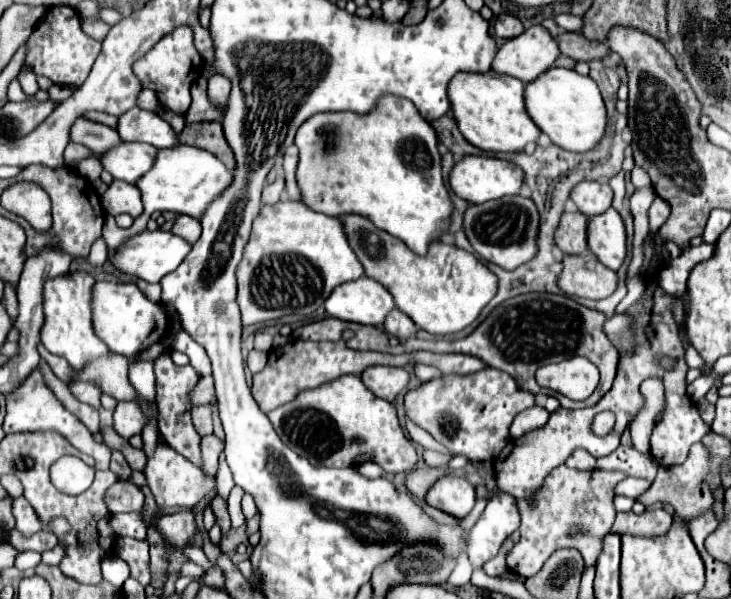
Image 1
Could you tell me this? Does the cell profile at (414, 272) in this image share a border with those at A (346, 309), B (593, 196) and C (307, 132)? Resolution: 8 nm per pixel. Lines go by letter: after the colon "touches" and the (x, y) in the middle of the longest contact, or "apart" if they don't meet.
A: touches (383, 287)
B: apart
C: touches (391, 233)

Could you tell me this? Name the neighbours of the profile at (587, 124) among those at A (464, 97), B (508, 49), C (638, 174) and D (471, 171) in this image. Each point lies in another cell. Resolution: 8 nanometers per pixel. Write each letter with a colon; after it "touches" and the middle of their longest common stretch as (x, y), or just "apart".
A: touches (528, 113)
B: touches (540, 75)
C: apart
D: apart

